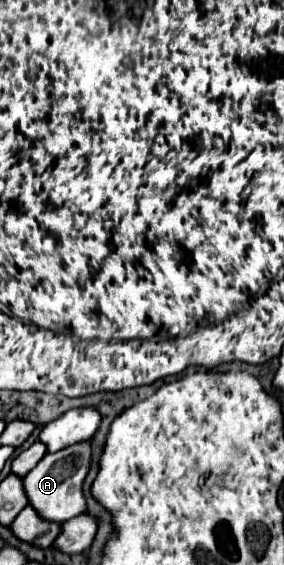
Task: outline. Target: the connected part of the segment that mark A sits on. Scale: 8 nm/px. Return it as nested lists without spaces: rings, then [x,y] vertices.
[[[88,440],[82,444],[74,444],[74,448],[66,448],[62,452],[44,456],[22,480],[28,504],[38,512],[38,516],[42,520],[48,522],[56,522],[56,524],[64,524],[72,518],[76,518],[78,514],[84,512],[86,502],[84,502],[84,494],[82,494],[82,482],[88,474],[88,466],[90,466],[90,444]]]

